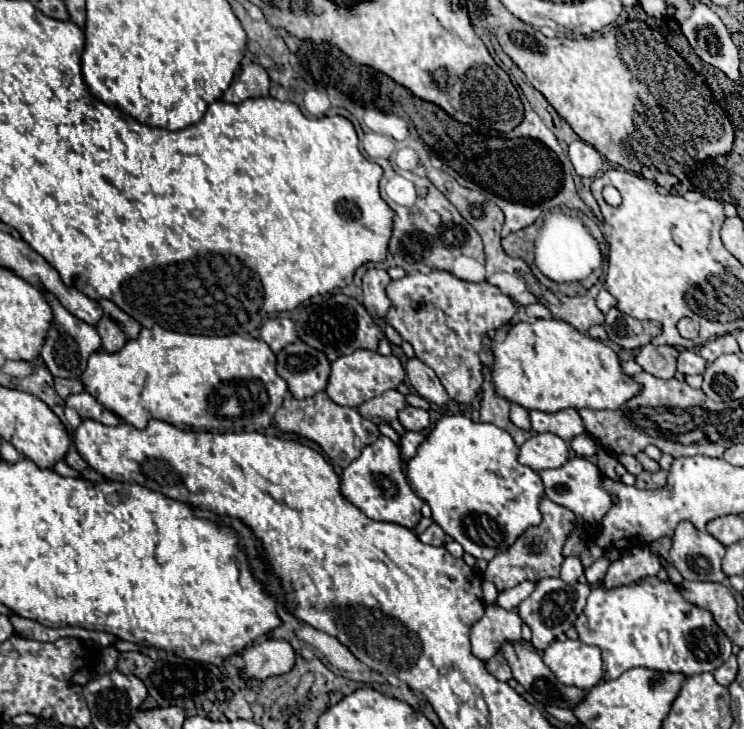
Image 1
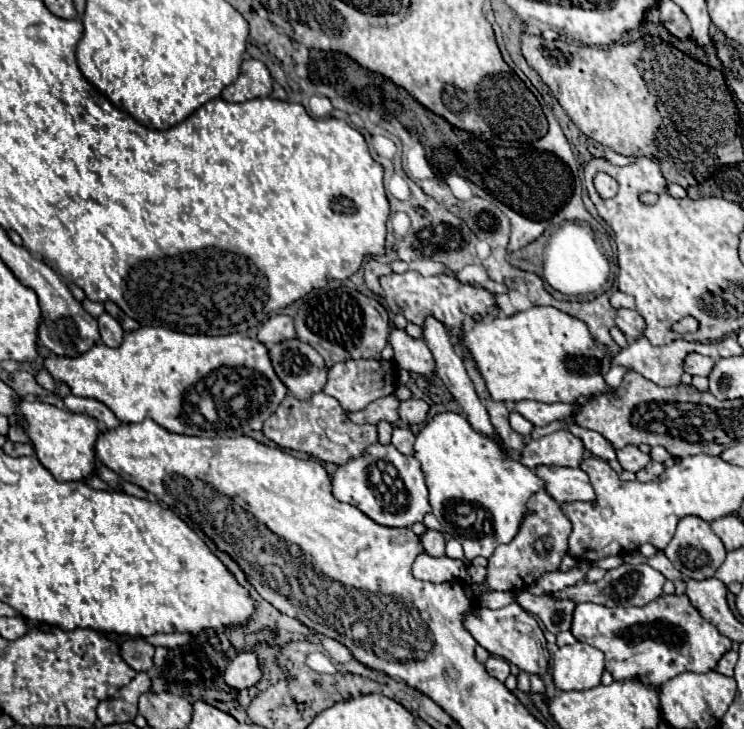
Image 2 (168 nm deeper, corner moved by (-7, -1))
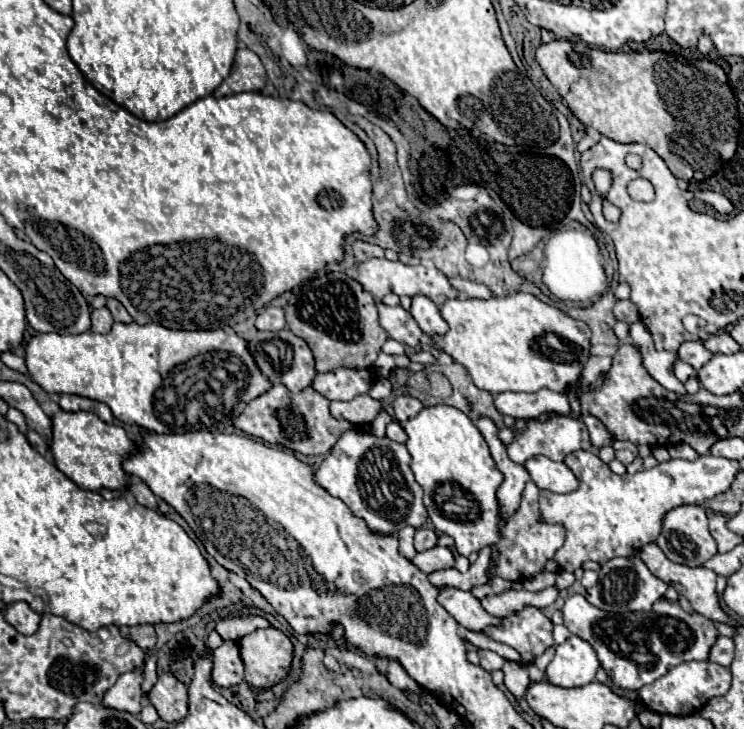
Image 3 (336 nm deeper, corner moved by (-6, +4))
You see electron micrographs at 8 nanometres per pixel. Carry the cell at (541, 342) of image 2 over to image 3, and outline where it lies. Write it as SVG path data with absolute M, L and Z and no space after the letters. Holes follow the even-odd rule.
M512 293L506 297L490 297L490 299L450 299L440 305L440 315L448 323L448 333L432 335L434 347L438 351L448 353L460 365L464 365L474 385L492 395L504 391L536 393L544 387L564 393L568 387L574 387L578 383L582 367L588 361L590 327L582 321L568 317L556 307L542 303L540 299L528 293Z

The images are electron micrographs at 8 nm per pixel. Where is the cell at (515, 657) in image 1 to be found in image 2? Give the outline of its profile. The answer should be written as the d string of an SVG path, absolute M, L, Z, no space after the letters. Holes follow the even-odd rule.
M511 602L499 610L475 606L475 612L465 618L465 628L473 634L477 644L481 644L491 654L501 656L507 662L515 664L521 672L537 674L537 676L547 674L547 670L549 670L547 640L539 628L537 620L529 612L525 612L517 602Z

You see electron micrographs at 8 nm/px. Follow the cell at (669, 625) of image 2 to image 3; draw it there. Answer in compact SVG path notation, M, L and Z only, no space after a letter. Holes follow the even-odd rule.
M572 595L566 599L562 613L564 625L594 647L600 665L604 665L612 681L612 687L624 691L636 691L684 661L706 661L708 651L718 637L718 631L708 617L698 613L690 615L678 603L668 599L656 601L650 611L612 615L590 605L586 597Z

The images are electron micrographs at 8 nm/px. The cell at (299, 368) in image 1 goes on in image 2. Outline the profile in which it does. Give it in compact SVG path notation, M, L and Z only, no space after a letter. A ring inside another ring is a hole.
M285 340L273 344L269 354L277 376L295 398L307 400L323 390L327 382L327 368L315 348L299 340Z

